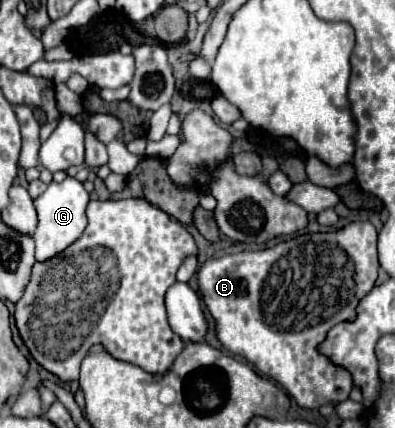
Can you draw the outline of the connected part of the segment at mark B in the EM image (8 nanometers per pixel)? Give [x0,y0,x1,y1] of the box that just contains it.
[198,221,378,409]

